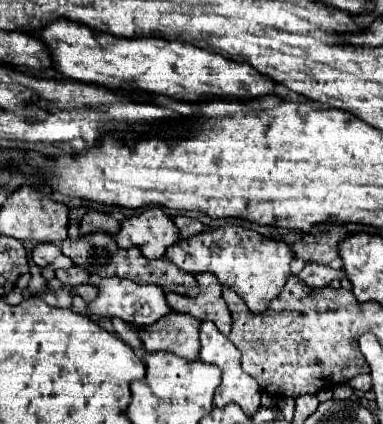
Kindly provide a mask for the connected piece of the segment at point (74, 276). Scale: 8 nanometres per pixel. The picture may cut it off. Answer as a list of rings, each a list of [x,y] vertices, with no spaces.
[[[72,266],[68,270],[58,270],[56,272],[56,278],[66,284],[66,286],[78,286],[78,284],[88,284],[88,272],[84,268],[78,268],[78,266]]]

